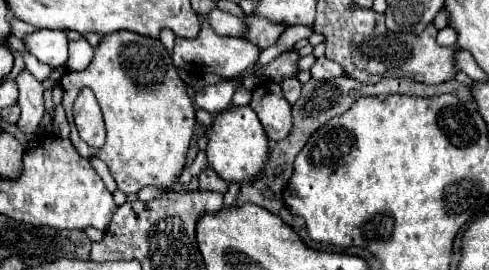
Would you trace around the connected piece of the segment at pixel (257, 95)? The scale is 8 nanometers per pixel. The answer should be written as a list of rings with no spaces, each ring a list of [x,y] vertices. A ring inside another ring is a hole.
[[[266,82],[252,92],[252,110],[258,114],[270,140],[284,140],[292,130],[292,106],[286,102],[280,84]]]

